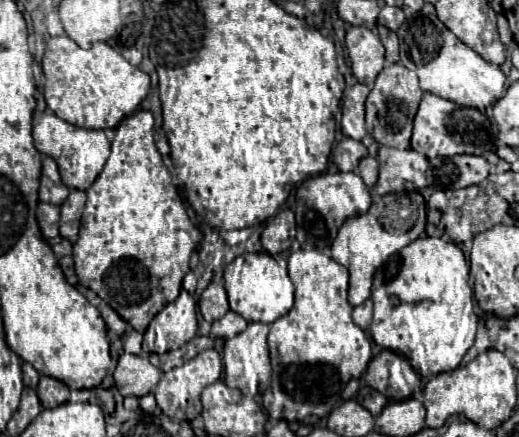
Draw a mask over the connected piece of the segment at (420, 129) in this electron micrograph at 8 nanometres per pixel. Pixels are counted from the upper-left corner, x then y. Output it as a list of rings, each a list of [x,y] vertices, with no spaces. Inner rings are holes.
[[[425,93],[415,119],[413,119],[413,131],[411,131],[411,149],[425,155],[425,157],[437,157],[437,155],[457,155],[457,153],[471,153],[481,155],[489,151],[495,145],[495,133],[493,123],[489,117],[479,109],[469,109],[455,105],[451,101],[445,101],[433,93]]]

